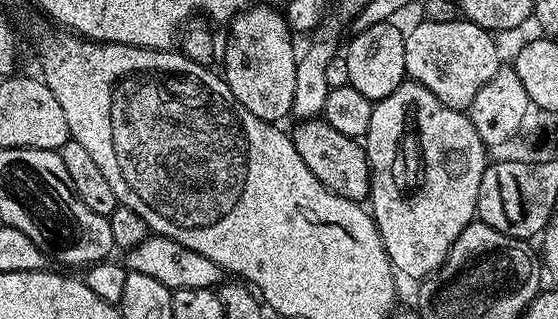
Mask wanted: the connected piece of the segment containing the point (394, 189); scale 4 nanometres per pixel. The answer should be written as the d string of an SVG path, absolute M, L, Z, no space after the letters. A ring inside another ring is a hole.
M405 79L394 94L373 103L370 130L362 137L362 143L368 153L368 169L372 171L370 211L388 260L401 277L409 276L413 282L419 282L444 263L458 234L476 216L484 169L490 163L489 157L484 157L485 144L467 111L438 102L426 86L410 79Z

